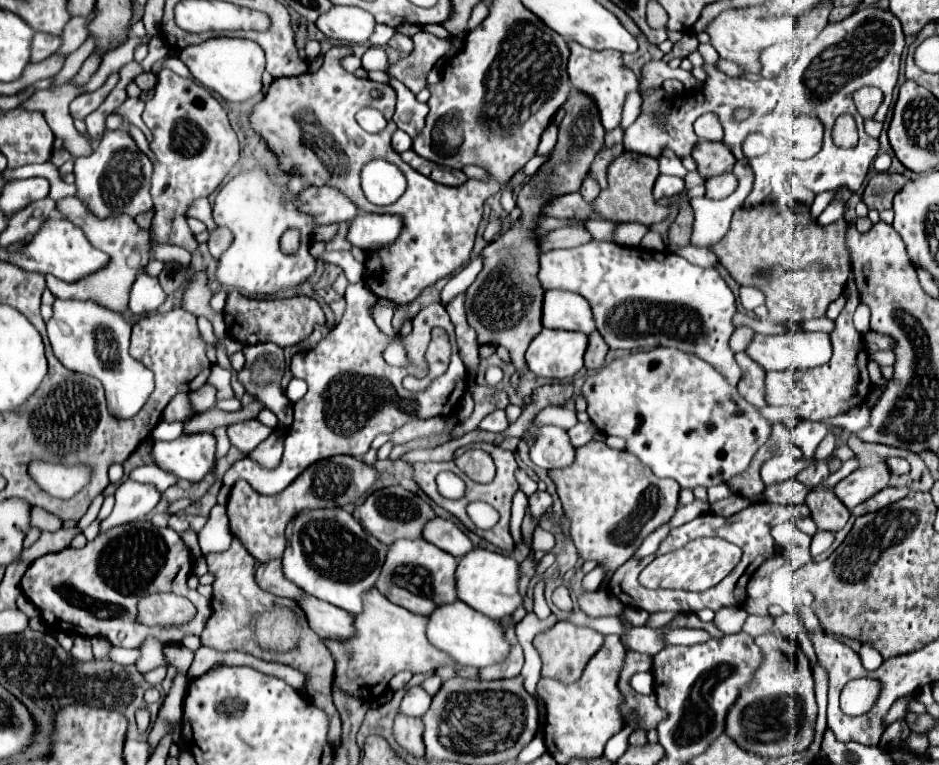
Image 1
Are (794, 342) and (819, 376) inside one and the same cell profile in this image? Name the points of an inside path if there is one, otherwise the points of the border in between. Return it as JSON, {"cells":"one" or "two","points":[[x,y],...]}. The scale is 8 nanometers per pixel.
{"cells":"two","points":[[765,372],[780,372],[793,368],[806,370],[807,368],[819,367],[820,365],[827,363],[827,360],[831,359],[830,334]]}

